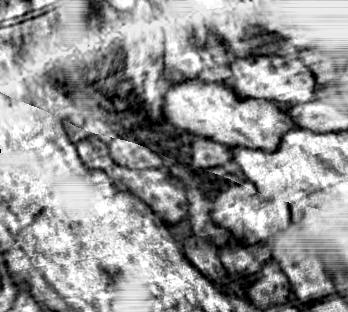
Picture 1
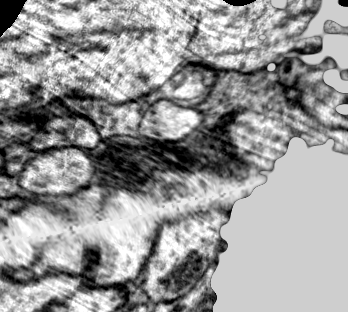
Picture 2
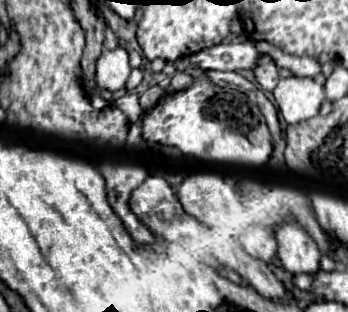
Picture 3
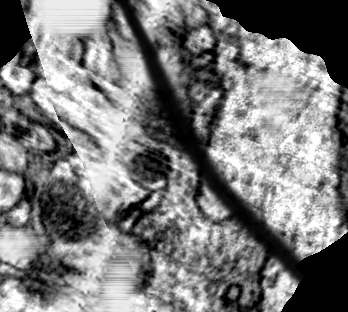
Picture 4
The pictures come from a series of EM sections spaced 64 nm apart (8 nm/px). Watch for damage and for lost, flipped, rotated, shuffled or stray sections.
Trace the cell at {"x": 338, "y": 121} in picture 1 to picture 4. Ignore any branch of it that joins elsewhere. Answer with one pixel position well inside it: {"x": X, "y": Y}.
{"x": 19, "y": 79}

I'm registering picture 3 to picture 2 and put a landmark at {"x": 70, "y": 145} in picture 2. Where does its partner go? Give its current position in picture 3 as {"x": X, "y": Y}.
{"x": 173, "y": 203}

